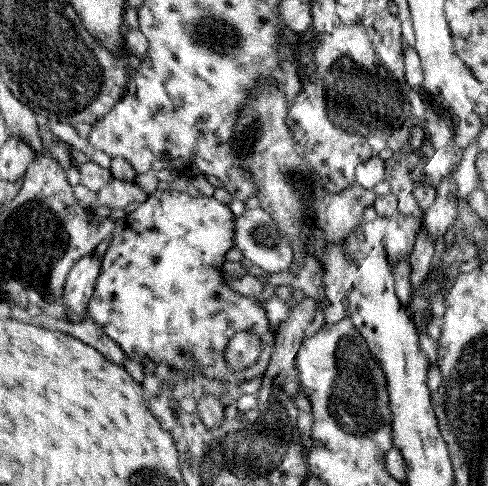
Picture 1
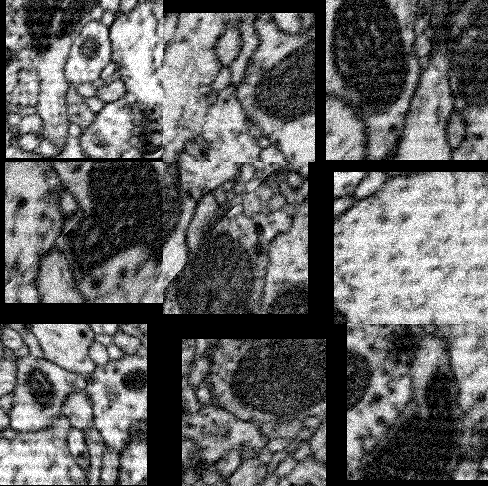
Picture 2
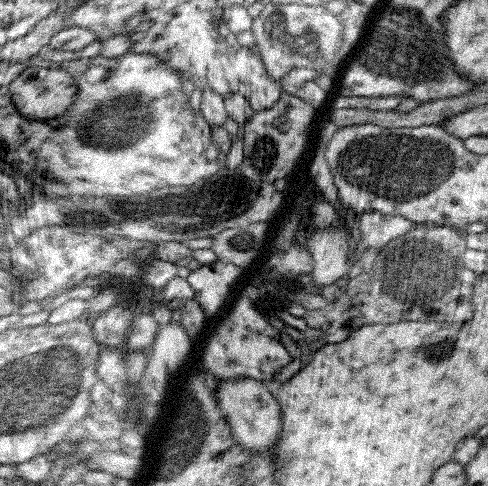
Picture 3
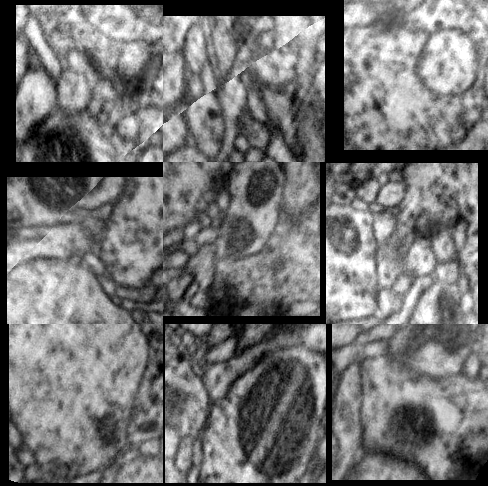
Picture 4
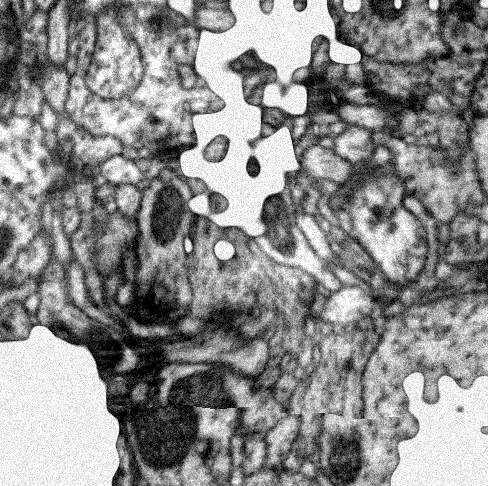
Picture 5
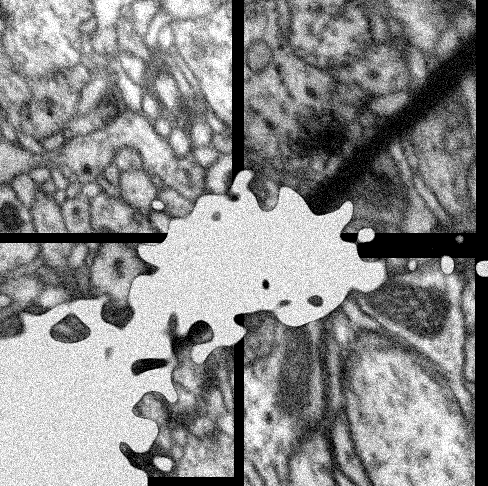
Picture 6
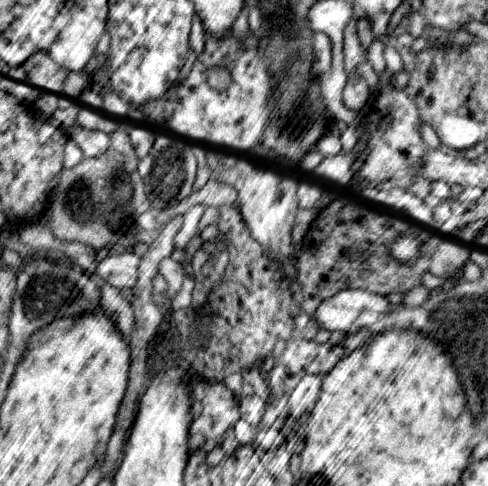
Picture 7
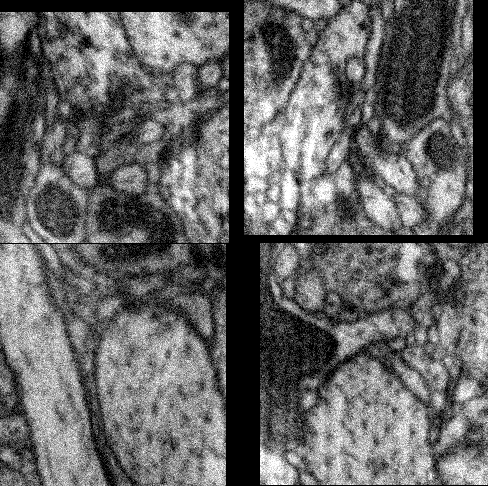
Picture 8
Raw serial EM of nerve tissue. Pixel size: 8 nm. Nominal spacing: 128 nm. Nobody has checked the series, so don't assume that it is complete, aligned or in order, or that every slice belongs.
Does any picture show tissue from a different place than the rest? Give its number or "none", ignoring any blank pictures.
none

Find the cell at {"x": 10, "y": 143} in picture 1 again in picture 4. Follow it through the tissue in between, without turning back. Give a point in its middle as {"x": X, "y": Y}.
{"x": 36, "y": 95}

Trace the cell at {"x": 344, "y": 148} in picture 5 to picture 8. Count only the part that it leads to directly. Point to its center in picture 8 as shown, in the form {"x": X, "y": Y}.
{"x": 382, "y": 210}

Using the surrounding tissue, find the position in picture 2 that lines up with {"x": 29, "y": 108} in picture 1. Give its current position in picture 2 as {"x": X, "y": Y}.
{"x": 316, "y": 412}

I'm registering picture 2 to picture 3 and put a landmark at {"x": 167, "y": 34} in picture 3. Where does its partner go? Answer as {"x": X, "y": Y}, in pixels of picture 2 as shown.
{"x": 227, "y": 105}

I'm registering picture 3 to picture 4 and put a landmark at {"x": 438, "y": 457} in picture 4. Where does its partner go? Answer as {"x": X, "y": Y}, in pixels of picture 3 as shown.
{"x": 406, "y": 6}

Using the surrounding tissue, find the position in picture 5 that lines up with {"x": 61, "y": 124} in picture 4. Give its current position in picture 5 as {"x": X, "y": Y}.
{"x": 458, "y": 143}

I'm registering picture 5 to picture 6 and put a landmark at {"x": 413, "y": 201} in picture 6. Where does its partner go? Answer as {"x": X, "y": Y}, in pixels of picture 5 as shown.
{"x": 78, "y": 275}

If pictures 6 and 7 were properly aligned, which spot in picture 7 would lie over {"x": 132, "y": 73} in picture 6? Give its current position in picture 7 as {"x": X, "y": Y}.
{"x": 354, "y": 92}

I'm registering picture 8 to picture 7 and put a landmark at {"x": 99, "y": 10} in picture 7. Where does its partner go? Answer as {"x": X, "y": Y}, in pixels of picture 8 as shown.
{"x": 131, "y": 19}

